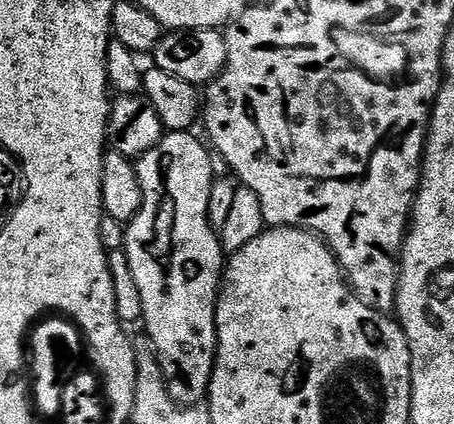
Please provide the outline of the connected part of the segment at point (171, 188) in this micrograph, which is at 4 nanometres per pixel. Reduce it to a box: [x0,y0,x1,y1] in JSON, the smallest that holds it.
[124,131,224,407]

